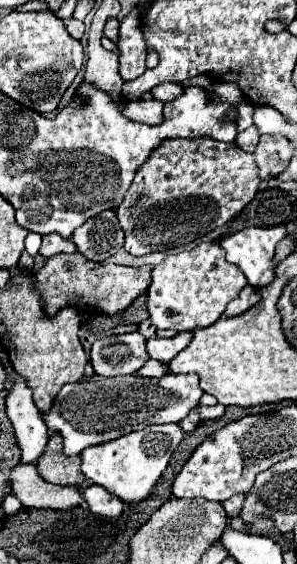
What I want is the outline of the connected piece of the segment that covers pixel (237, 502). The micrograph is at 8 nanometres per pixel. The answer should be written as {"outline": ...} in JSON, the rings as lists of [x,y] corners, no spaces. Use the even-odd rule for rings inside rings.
{"outline":[[[238,493],[238,495],[234,495],[234,497],[230,497],[228,501],[222,503],[228,517],[238,517],[238,513],[242,509],[242,503],[244,503],[244,497],[246,497],[244,493]]]}

